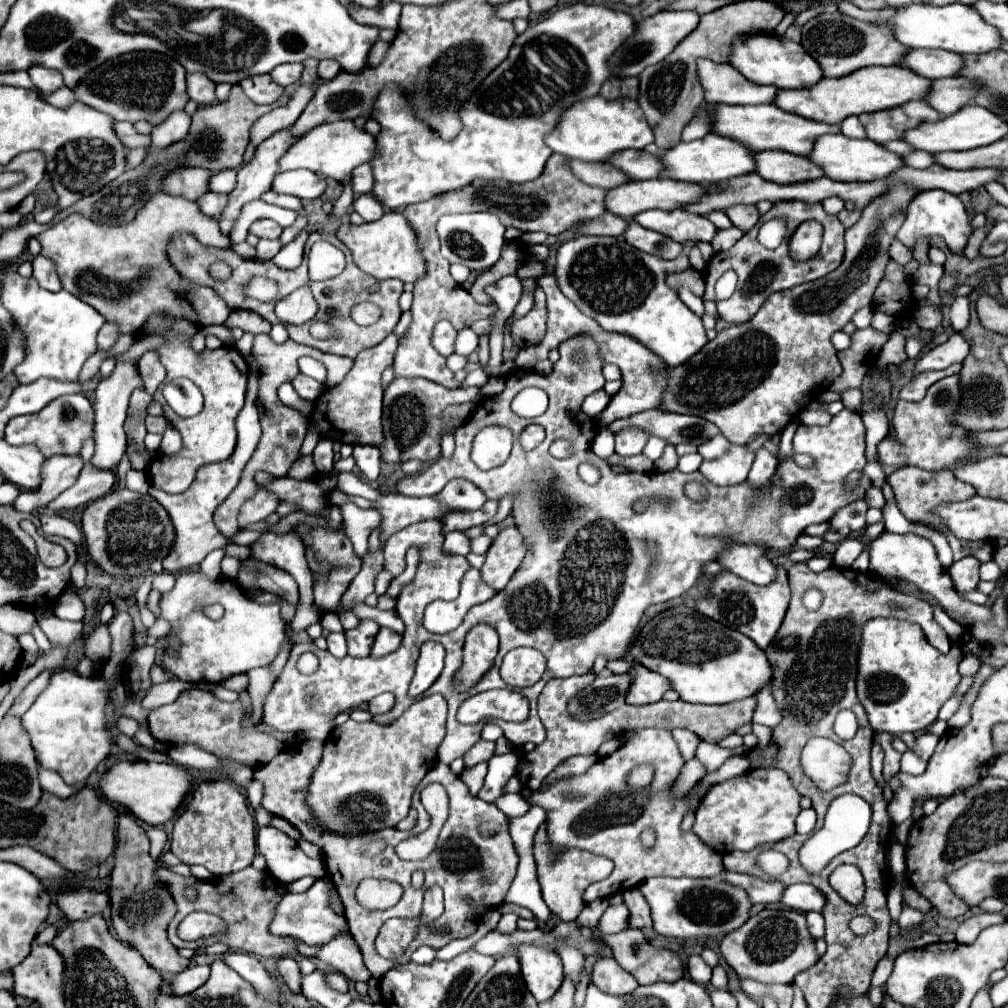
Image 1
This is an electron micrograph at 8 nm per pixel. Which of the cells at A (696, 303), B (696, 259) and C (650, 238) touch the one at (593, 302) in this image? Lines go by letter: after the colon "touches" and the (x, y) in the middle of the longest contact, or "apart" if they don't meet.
A: touches (687, 306)
B: touches (688, 260)
C: touches (649, 253)

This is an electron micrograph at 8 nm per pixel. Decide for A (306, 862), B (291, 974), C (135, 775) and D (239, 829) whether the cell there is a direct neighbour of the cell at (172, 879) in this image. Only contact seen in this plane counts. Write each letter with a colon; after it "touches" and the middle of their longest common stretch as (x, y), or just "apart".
A: touches (275, 877)
B: touches (287, 955)
C: apart
D: touches (233, 871)

